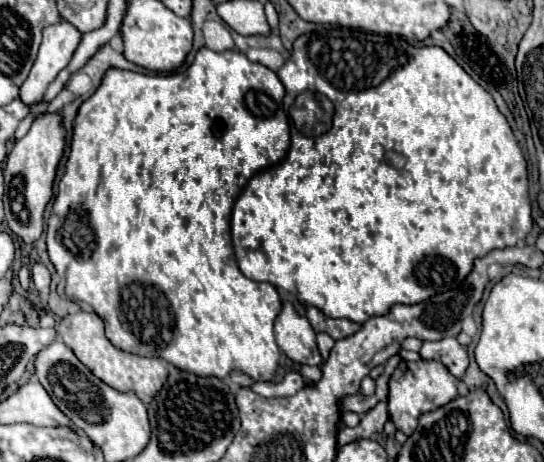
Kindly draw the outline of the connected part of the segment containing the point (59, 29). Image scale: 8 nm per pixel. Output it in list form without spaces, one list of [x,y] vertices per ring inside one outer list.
[[[66,20],[46,28],[38,58],[28,78],[20,86],[20,100],[26,106],[32,106],[44,98],[48,84],[58,76],[60,70],[68,66],[80,38],[82,34],[72,24],[66,24]]]

